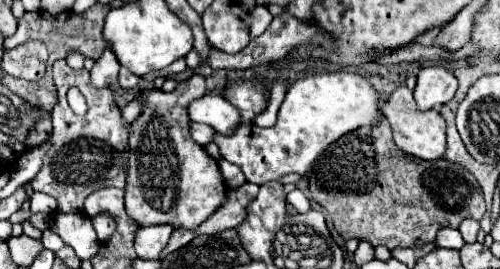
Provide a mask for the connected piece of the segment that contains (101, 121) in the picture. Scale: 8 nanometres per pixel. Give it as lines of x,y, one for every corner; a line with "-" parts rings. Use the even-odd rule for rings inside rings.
65,59
53,63
53,81
57,87
59,103
53,109
53,147
43,159
43,167
31,181
35,191
47,193
57,199
61,213
83,213
83,201
89,193
105,187
125,189
127,159
129,159
129,127
121,117
109,89
93,89
89,85
87,69
71,69
-
77,87
87,99
87,113
75,115
67,103
67,89

